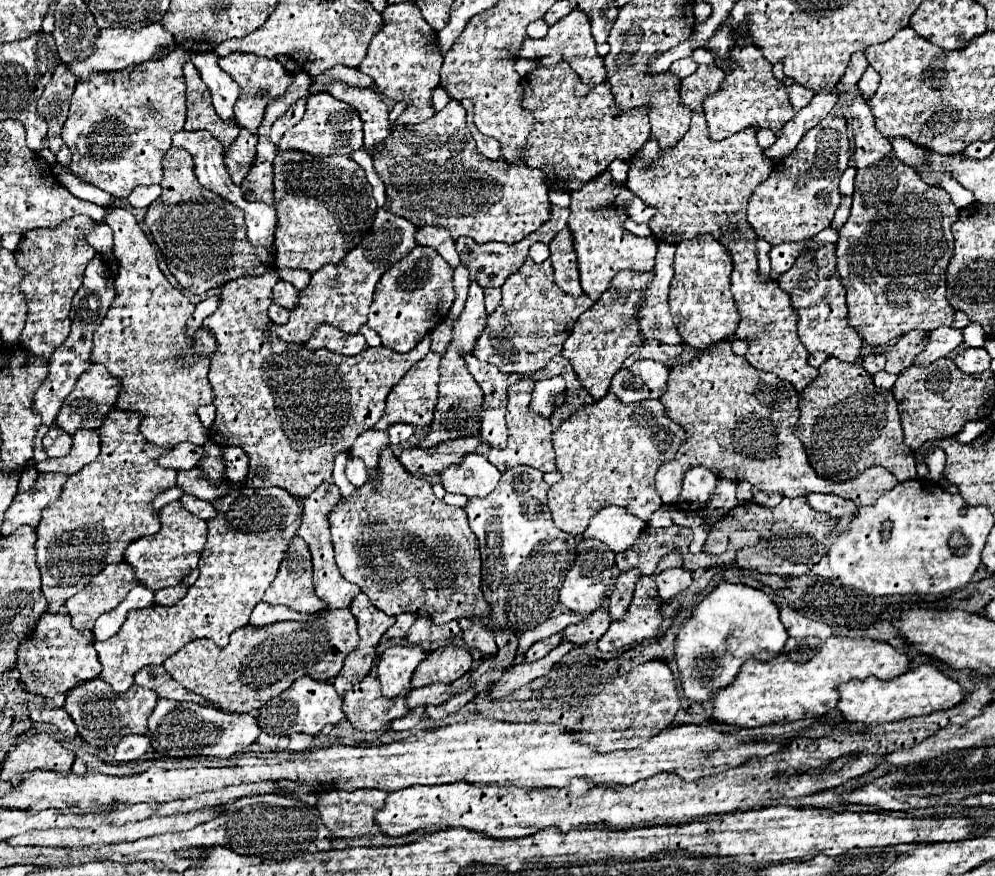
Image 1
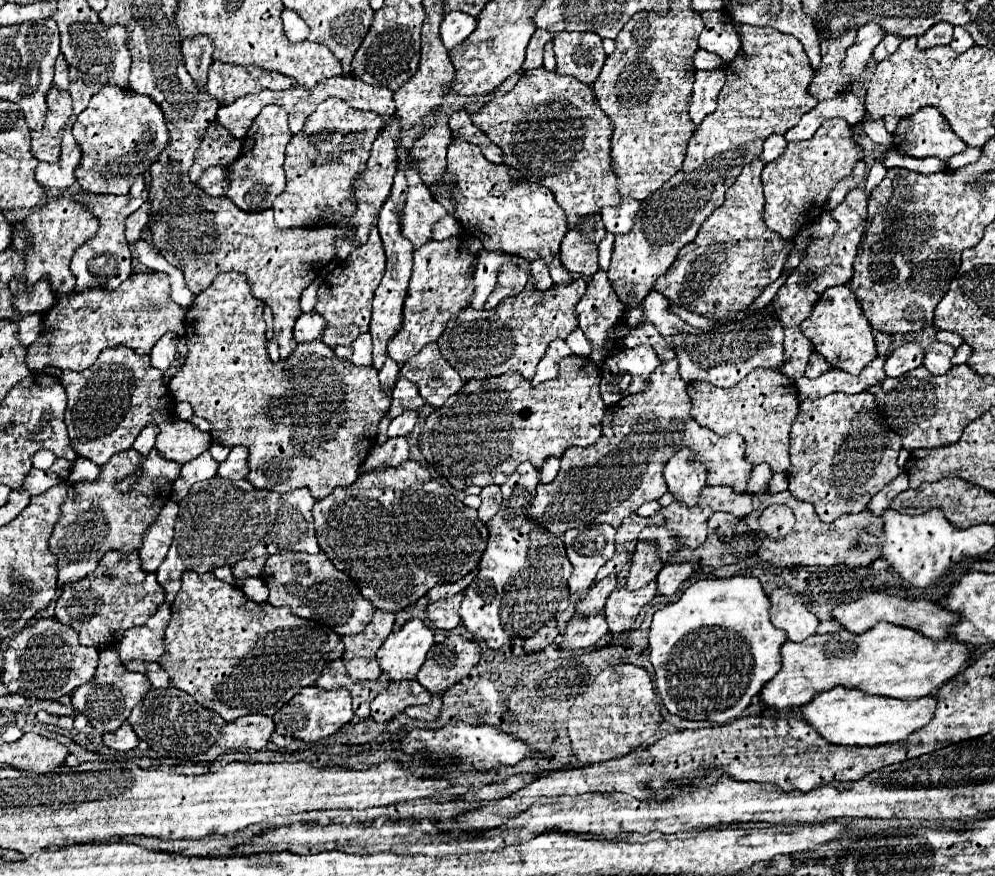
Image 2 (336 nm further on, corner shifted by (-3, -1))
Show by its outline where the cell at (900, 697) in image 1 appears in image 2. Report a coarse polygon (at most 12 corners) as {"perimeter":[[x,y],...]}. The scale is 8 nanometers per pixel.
{"perimeter":[[833,687],[799,711],[827,743],[901,741],[935,715],[901,701]]}

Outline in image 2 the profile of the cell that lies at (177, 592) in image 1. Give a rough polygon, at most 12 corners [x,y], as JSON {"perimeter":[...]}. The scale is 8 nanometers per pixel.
{"perimeter":[[183,573],[159,665],[233,721],[275,715],[343,641]]}

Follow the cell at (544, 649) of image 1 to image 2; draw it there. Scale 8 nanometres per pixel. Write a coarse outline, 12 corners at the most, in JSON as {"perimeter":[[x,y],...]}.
{"perimeter":[[541,627],[525,639],[527,653],[543,651],[559,635],[557,627]]}

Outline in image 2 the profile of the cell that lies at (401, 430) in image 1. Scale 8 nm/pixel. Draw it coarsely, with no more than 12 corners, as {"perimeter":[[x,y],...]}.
{"perimeter":[[407,411],[389,425],[389,437],[405,437],[419,413]]}

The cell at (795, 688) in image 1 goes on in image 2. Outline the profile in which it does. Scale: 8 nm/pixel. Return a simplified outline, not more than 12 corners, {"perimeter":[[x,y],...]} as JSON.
{"perimeter":[[877,623],[781,647],[777,711],[837,685],[927,697],[967,665],[955,637]]}

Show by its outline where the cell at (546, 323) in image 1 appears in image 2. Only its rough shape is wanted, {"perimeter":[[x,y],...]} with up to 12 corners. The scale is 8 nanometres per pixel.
{"perimeter":[[585,279],[463,309],[437,339],[463,381],[525,379],[577,327]]}

